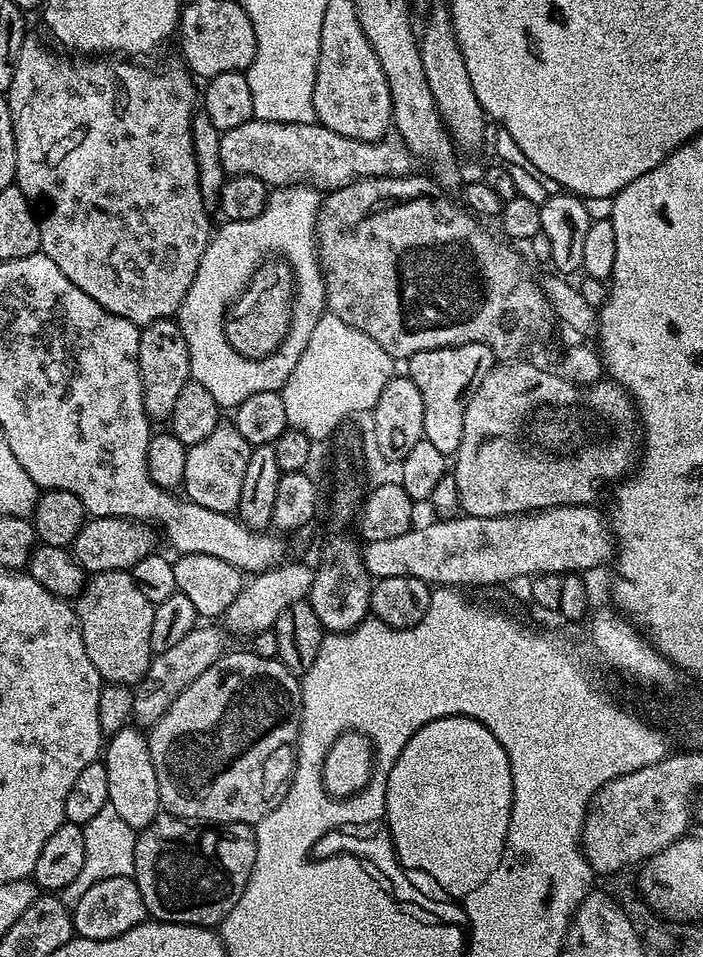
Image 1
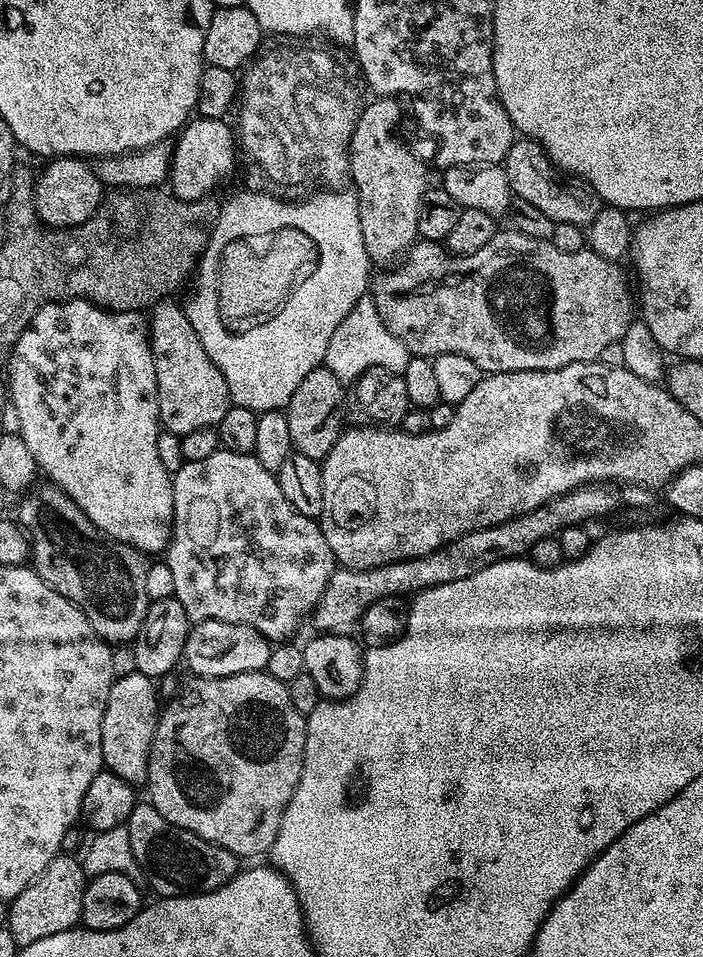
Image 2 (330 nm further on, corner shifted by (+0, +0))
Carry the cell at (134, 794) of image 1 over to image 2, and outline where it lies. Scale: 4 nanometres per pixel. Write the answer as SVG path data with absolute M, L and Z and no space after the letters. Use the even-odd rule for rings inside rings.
M134 671L125 676L117 676L112 681L112 689L108 695L106 714L102 718L102 754L104 768L122 778L133 786L143 785L148 778L148 755L154 738L158 713L161 711L161 701L156 701L156 684L153 677Z

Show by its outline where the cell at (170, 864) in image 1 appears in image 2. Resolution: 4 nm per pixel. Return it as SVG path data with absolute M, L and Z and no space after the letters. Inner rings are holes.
M137 802L127 822L130 850L144 871L144 880L160 898L200 896L218 890L238 871L238 858L230 850L206 842L186 830L176 828L150 802Z

